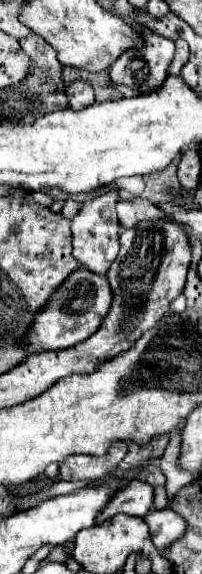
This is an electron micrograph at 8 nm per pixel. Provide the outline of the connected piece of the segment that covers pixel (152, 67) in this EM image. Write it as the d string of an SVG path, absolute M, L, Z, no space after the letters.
M127 22L131 28L139 30L147 40L143 48L125 52L111 68L109 76L115 84L125 84L139 90L141 94L157 90L167 78L167 68L173 60L175 44L169 38L157 36L141 26Z

